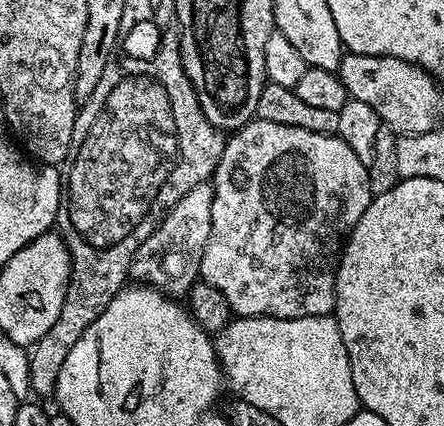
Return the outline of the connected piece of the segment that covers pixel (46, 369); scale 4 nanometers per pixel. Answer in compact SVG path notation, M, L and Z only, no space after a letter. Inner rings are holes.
M180 140L174 148L170 164L158 184L160 172L152 174L152 198L144 214L132 224L132 228L114 242L108 244L94 244L74 222L74 196L72 196L72 183L67 181L64 186L64 204L58 207L57 229L70 253L70 283L66 286L64 304L60 308L60 316L44 336L34 343L29 351L30 358L30 388L35 395L54 394L54 389L60 376L60 368L64 368L64 360L68 360L68 352L76 348L76 340L100 320L100 312L112 304L112 300L127 285L130 278L130 265L144 240L152 236L152 232L161 224L166 213L176 205L181 198L188 196L192 188L202 182L202 160L198 156L198 140Z

